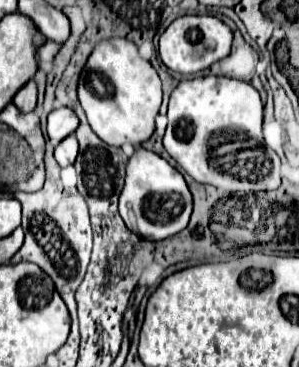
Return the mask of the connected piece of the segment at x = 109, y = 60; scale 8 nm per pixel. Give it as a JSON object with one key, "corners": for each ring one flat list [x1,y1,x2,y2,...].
{"corners":[[128,39,100,41,78,83,78,99,86,111,94,133,108,145,122,147,124,143,140,145,148,141,156,129,154,119,162,103,162,81,156,69,140,57,138,47]]}

